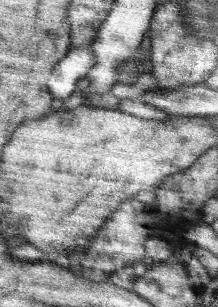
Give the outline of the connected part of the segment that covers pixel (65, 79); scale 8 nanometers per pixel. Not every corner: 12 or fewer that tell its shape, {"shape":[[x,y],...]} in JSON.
{"shape":[[92,43],[71,45],[49,91],[59,100],[96,64]]}

